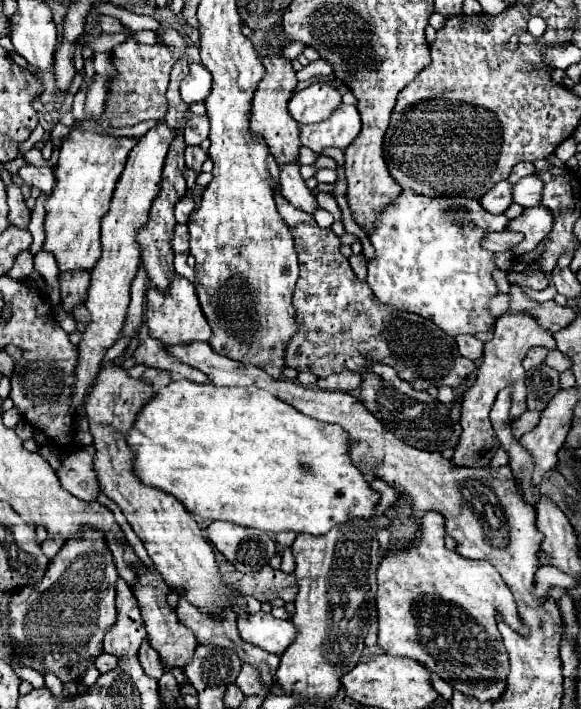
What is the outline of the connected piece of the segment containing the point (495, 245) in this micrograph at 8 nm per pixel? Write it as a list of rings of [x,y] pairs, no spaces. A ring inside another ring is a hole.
[[[504,229],[498,233],[486,233],[482,245],[484,245],[484,249],[488,249],[492,253],[500,253],[500,251],[514,249],[520,243],[520,239],[524,239],[522,233],[514,233],[514,231]]]

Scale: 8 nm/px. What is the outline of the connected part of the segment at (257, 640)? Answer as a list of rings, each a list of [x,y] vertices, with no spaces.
[[[262,611],[250,615],[246,621],[238,617],[238,631],[246,643],[274,655],[282,655],[296,639],[296,625],[290,619],[276,619]]]

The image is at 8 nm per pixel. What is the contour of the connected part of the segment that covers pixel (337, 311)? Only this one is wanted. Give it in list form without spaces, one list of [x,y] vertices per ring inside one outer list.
[[[274,193],[274,201],[286,225],[292,231],[294,247],[300,263],[300,279],[294,289],[292,305],[296,309],[298,331],[286,345],[284,361],[296,371],[310,371],[316,377],[362,369],[362,355],[386,363],[398,371],[398,377],[408,381],[418,391],[430,387],[458,387],[476,365],[464,359],[456,339],[444,333],[432,321],[398,311],[376,301],[368,283],[356,279],[348,259],[340,253],[340,239],[332,229],[322,229],[314,217],[290,205],[282,193]]]

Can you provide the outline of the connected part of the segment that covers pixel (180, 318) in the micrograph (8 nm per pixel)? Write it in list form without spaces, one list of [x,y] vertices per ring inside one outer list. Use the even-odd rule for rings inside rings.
[[[172,273],[170,285],[166,291],[160,291],[158,287],[148,287],[146,301],[148,301],[146,325],[150,329],[150,335],[162,341],[164,345],[176,345],[176,343],[188,343],[188,341],[208,341],[208,337],[212,335],[210,325],[200,309],[194,283],[188,281],[186,277]]]

